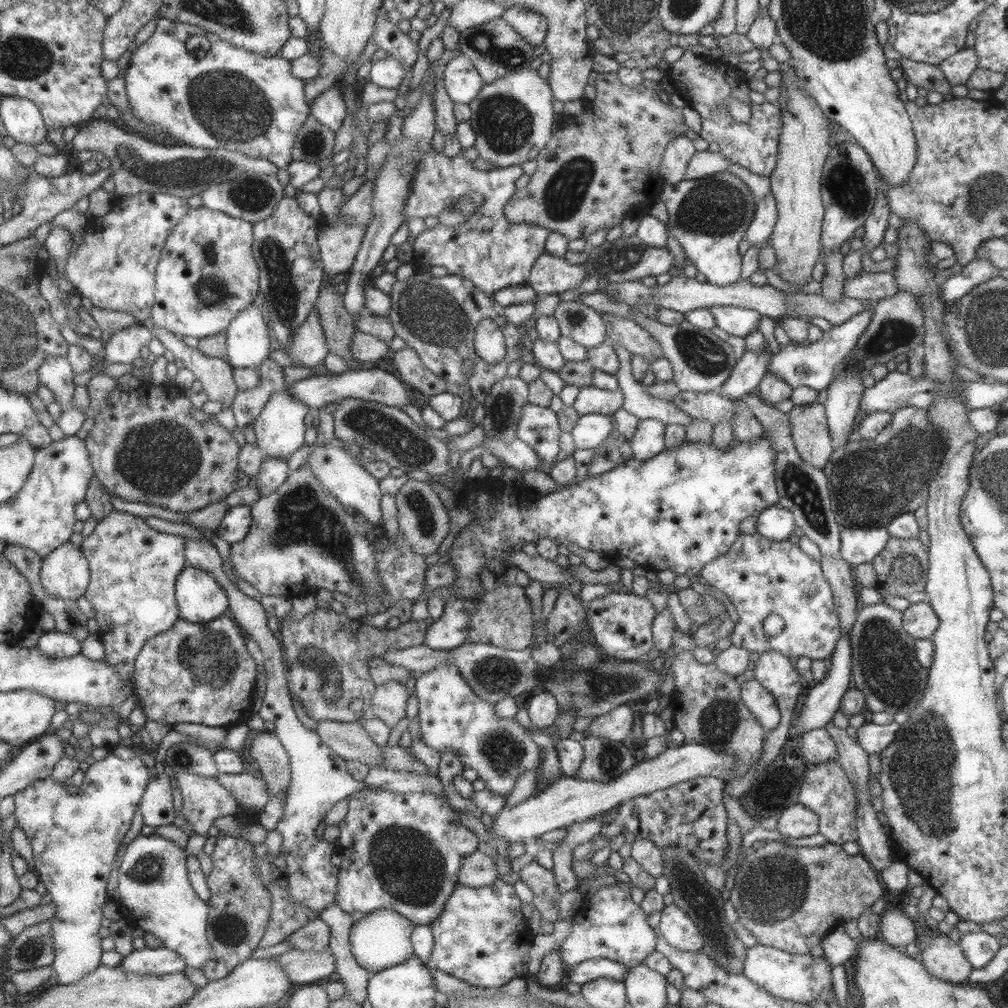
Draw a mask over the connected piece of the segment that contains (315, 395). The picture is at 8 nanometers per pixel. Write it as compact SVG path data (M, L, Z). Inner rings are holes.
M372 365L367 370L347 370L341 374L331 376L311 376L303 378L287 388L296 399L305 403L309 408L322 408L330 403L335 403L342 398L360 398L369 400L386 406L401 408L411 402L409 389L405 383L401 383L394 375L380 370Z

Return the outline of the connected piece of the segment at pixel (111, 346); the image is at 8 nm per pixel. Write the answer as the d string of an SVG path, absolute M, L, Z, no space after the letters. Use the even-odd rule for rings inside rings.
M135 324L122 328L113 333L103 343L102 355L106 362L130 364L151 340L151 332L142 324Z

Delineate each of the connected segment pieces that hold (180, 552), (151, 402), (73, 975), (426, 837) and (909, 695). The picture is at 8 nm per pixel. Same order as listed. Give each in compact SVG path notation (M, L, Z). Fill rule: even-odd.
M109 511L95 523L93 531L80 544L90 570L90 579L82 595L92 604L93 617L98 623L97 633L105 654L102 659L116 668L124 683L129 683L136 656L146 639L165 632L180 617L174 582L187 565L184 559L185 538L155 531L144 518L122 511Z
M141 383L128 391L112 390L103 408L94 416L94 425L83 439L93 474L107 493L122 501L158 506L184 514L224 500L251 479L238 468L240 448L231 433L217 421L196 422L189 415L192 404L184 390L173 384L165 387Z
M125 741L121 745L108 748L107 756L87 768L82 784L76 794L68 794L63 783L53 778L37 780L14 794L14 817L16 826L25 833L31 846L31 854L39 880L55 905L55 914L49 920L50 935L54 940L54 959L50 964L52 975L59 985L71 985L93 972L101 958L101 922L102 906L109 898L105 893L105 883L112 868L115 854L123 837L130 829L131 819L137 812L145 787L150 780L150 772L139 758L140 745L131 745Z
M367 788L358 792L362 795L362 802L348 802L346 815L338 822L339 836L334 846L334 853L340 855L342 861L338 867L338 877L335 885L334 904L345 912L361 912L363 914L373 912L378 908L388 908L398 912L414 925L430 925L443 910L444 902L450 892L458 884L457 872L459 872L462 860L477 850L478 839L475 834L463 826L456 818L457 810L451 809L445 798L437 798L428 792L393 792L387 789Z
M882 602L860 605L848 635L852 650L851 685L863 692L866 701L866 713L885 712L894 715L902 712L909 714L912 709L916 709L925 691L928 669L923 668L915 660L914 638L903 630L902 612Z

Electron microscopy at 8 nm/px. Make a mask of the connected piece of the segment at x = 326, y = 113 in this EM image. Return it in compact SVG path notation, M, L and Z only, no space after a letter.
M333 86L321 91L310 104L309 112L320 125L330 131L337 131L347 114L342 92Z

